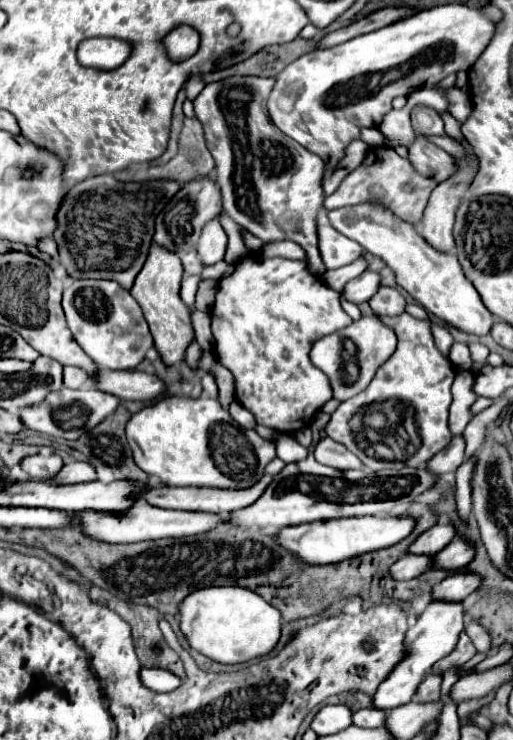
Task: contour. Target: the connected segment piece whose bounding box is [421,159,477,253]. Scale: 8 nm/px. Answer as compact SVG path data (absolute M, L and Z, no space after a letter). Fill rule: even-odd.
M457 159L457 163L459 163L459 175L453 175L451 179L439 183L431 193L429 207L423 219L423 229L421 229L423 239L441 253L447 253L455 247L455 239L453 239L455 209L463 199L465 191L469 189L477 167L475 163L463 159Z

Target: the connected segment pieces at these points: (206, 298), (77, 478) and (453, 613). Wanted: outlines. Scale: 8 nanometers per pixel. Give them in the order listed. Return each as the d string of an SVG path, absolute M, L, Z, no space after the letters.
M201 279L199 283L199 291L197 291L197 301L195 301L195 309L199 311L209 311L213 307L215 301L215 293L219 291L219 285L215 279Z
M73 461L63 465L63 469L53 477L53 483L57 485L73 485L73 483L87 483L87 481L95 481L95 469L89 463L81 463L81 461Z
M431 601L427 605L427 609L417 617L417 623L407 631L407 639L405 639L405 645L409 651L407 659L395 667L395 671L389 675L389 679L385 683L381 683L377 693L373 695L375 709L389 711L389 709L401 707L411 701L411 697L415 695L415 687L423 681L423 677L429 673L433 663L453 651L455 641L459 639L459 633L463 631L463 615L465 615L463 603Z

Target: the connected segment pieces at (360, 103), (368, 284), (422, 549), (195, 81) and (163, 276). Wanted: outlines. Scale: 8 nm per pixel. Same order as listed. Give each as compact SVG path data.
M441 5L425 9L409 19L397 21L373 33L355 37L331 49L321 49L303 55L297 63L289 65L277 75L277 83L267 101L271 121L299 141L307 151L319 155L325 161L325 169L335 169L345 157L347 145L361 135L365 127L377 127L381 119L391 111L393 97L409 95L415 89L423 89L435 75L435 83L445 79L449 73L469 69L479 55L487 49L495 33L495 21L489 19L481 9L467 5Z
M365 271L363 275L355 277L353 281L347 283L347 287L343 289L343 297L355 305L369 301L371 295L375 295L375 291L379 289L379 275L373 271Z
M437 523L433 525L429 531L425 531L423 535L417 537L417 541L409 547L409 553L417 553L417 555L435 555L439 553L445 545L451 543L451 539L455 537L457 529L453 523Z
M193 75L193 77L191 77L184 85L184 90L187 93L187 97L191 101L195 100L203 88L204 82L201 75Z
M153 243L149 257L139 275L135 277L135 285L131 287L131 295L143 309L145 319L149 323L155 349L167 367L179 365L185 359L187 347L195 339L191 325L191 309L181 301L179 295L181 279L183 279L183 267L179 255L171 255L171 251L163 251L163 247L155 247Z

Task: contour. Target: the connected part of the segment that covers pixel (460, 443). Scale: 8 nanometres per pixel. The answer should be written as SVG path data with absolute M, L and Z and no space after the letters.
M463 435L453 437L451 447L447 447L447 451L441 451L435 459L431 459L431 463L427 463L429 471L435 471L435 475L445 475L445 473L455 473L457 467L465 461L465 439Z

